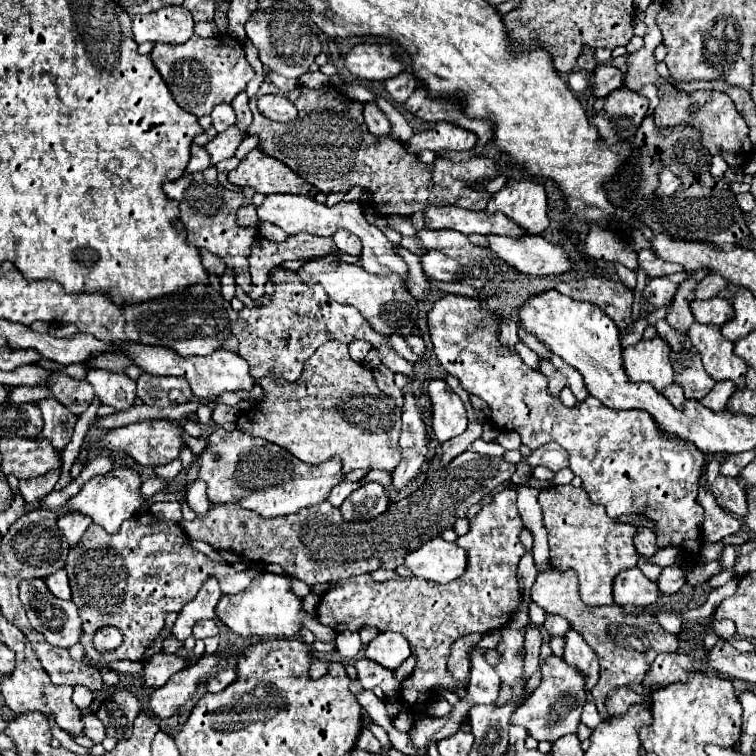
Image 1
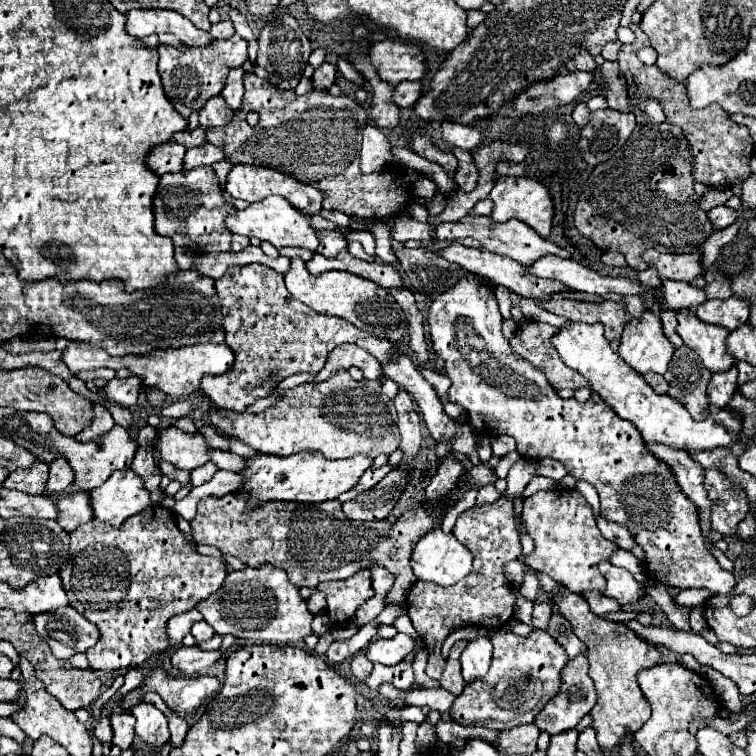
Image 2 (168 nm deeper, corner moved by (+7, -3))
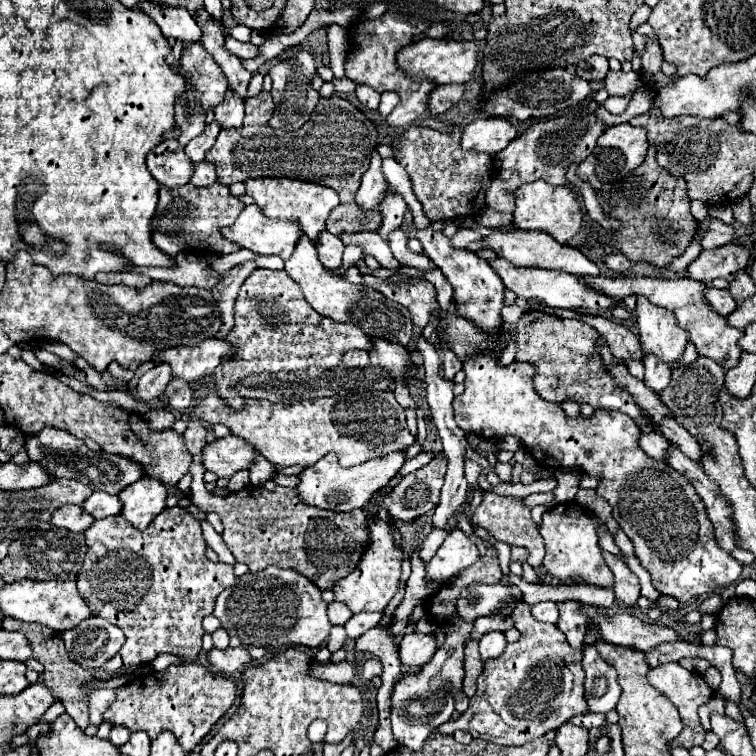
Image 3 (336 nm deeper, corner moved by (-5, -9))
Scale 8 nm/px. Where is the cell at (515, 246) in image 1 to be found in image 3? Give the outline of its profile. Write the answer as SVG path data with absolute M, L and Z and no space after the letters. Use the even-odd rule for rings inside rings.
M580 276L580 280L590 286L592 290L606 294L618 302L622 302L626 296L646 296L652 304L668 308L670 312L674 312L676 322L680 324L680 328L684 328L688 332L688 340L696 346L700 356L712 358L716 364L720 364L724 370L736 368L738 360L740 360L740 348L738 348L738 340L742 338L742 330L732 328L724 316L712 312L712 308L708 308L708 302L702 296L702 290L706 284L696 284L696 280L688 280L688 278L674 278L674 280L652 280L652 278L606 278L606 276Z

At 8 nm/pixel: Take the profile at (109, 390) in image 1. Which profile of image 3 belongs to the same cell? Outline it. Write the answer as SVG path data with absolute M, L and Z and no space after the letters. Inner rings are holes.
M158 364L154 366L152 370L148 370L140 380L138 380L138 386L136 386L136 400L138 402L150 402L154 398L158 398L166 384L170 382L170 372L168 372L168 364Z

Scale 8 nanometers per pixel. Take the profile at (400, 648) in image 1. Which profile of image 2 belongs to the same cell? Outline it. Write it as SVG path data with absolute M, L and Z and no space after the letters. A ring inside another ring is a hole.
M398 632L394 638L390 640L376 640L368 646L366 656L372 662L380 662L384 666L394 666L398 662L402 662L406 658L406 654L410 654L414 650L414 638L408 634Z

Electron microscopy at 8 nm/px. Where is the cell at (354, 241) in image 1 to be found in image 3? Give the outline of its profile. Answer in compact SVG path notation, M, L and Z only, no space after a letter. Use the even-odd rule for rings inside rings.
M328 230L320 232L318 236L318 256L320 256L320 262L324 264L324 268L328 270L336 270L342 266L342 254L344 254L344 242L330 234Z

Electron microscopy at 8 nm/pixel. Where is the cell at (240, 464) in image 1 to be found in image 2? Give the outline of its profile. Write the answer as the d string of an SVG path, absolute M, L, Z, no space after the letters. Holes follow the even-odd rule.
M300 452L288 458L260 454L246 460L248 468L242 472L246 484L242 492L250 492L250 504L256 506L268 500L292 500L292 502L326 502L336 500L342 492L348 492L358 484L360 476L372 466L372 458L356 454L348 460L326 460L316 452Z

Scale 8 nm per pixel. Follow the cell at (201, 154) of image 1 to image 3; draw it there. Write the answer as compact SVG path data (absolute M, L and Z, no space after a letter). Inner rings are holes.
M176 138L160 142L148 156L146 164L150 174L168 188L188 184L194 172L194 162L184 154L184 148Z

